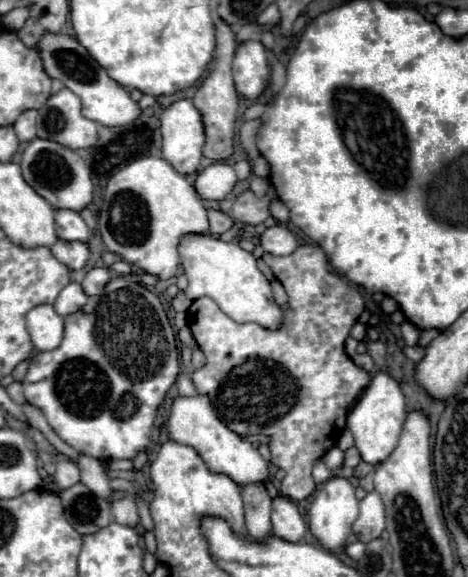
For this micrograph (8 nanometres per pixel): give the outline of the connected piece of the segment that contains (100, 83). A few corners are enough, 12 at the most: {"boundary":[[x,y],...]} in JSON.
{"boundary":[[67,33],[37,43],[45,73],[101,125],[141,113],[87,49]]}

